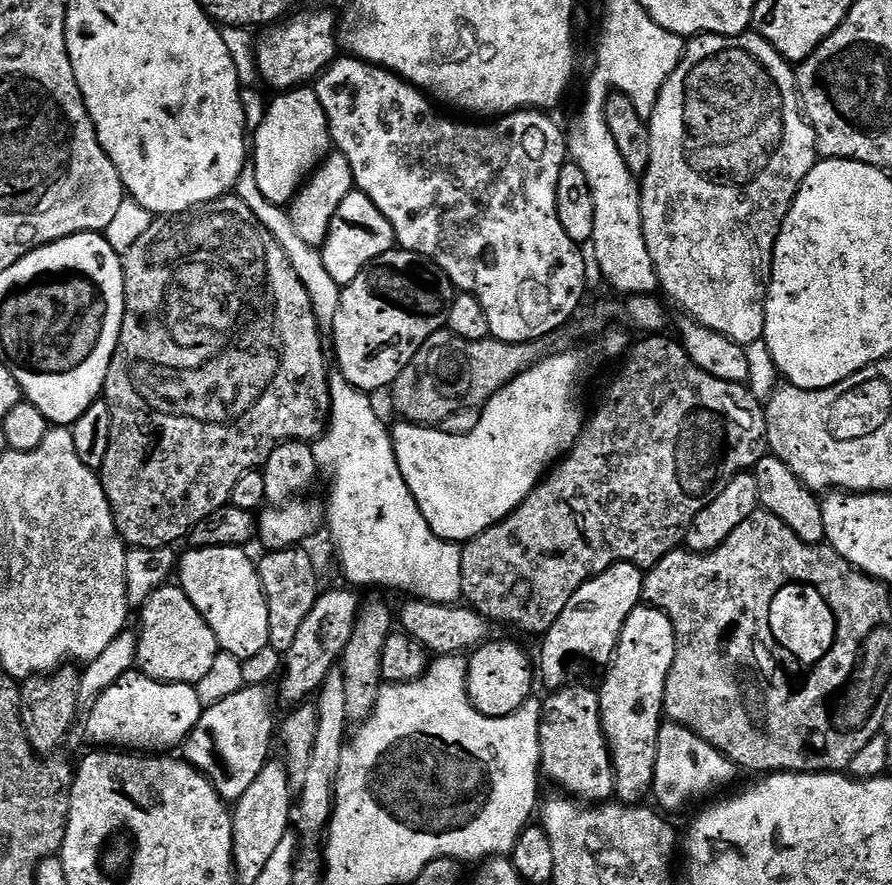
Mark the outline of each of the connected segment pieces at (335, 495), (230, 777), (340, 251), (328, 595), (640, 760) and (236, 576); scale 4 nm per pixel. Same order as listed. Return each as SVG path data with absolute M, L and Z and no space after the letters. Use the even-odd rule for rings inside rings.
M339 374L329 375L330 398L332 399L332 415L330 423L326 429L326 435L323 437L322 444L332 448L332 456L336 459L336 473L332 476L332 501L328 504L328 520L326 516L326 528L332 531L332 540L336 543L336 556L340 559L340 564L344 567L344 576L349 580L347 583L352 584L381 584L384 588L401 588L404 592L412 592L413 597L428 600L431 604L456 604L464 595L462 590L462 558L460 557L462 548L459 543L451 540L443 540L434 534L434 530L426 522L422 510L416 505L414 494L406 486L402 478L402 470L396 461L396 451L392 445L389 425L384 425L380 421L380 416L376 413L376 408L372 405L373 397L367 392L360 391L346 378Z
M246 686L238 690L238 694L221 696L215 702L203 709L200 713L200 721L196 723L195 730L188 735L188 739L182 745L182 756L192 767L197 768L203 776L212 783L214 790L225 802L235 802L250 790L254 778L262 774L265 764L270 759L268 751L272 748L272 736L277 735L278 720L272 717L272 696L269 689L264 686Z
M354 190L346 194L342 206L338 206L338 214L334 214L334 222L330 226L322 251L326 270L330 270L330 278L343 286L354 282L354 278L358 278L364 268L375 264L378 257L396 247L396 235L382 210L378 210L378 206L370 202L366 193Z
M347 587L336 588L333 592L321 591L314 602L306 622L302 622L294 646L286 654L282 664L282 675L279 677L280 696L289 706L299 706L309 698L315 697L324 679L341 663L341 656L354 634L356 620L362 611L362 603Z
M644 602L633 610L630 618L622 626L620 641L616 643L616 654L610 661L607 669L608 677L604 685L599 685L600 693L600 717L604 733L608 739L608 749L612 751L612 765L616 775L615 799L619 803L636 806L645 795L651 793L654 782L654 766L658 754L658 734L660 726L665 719L664 691L666 690L666 678L670 674L670 666L674 666L674 654L676 653L676 635L670 618L662 610L652 607Z
M243 547L238 548L192 548L181 555L178 560L178 584L185 594L194 602L194 606L202 614L202 618L214 630L214 638L221 649L234 654L244 661L258 650L268 647L270 630L268 629L268 607L264 591L260 585L260 575L256 573L254 560L244 553Z

